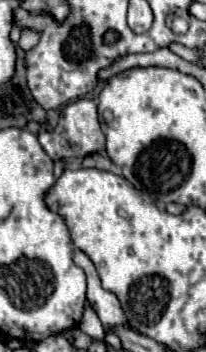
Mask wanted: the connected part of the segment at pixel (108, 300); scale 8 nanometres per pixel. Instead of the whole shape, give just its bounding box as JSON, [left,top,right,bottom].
[75,249,129,329]

